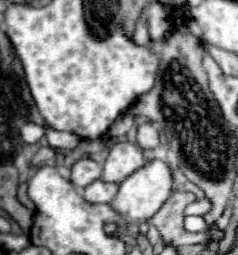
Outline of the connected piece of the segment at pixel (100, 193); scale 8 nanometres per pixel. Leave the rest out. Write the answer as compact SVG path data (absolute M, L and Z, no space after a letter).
M93 181L81 193L83 193L85 201L89 201L89 203L111 203L117 193L117 185L105 183L105 181Z

